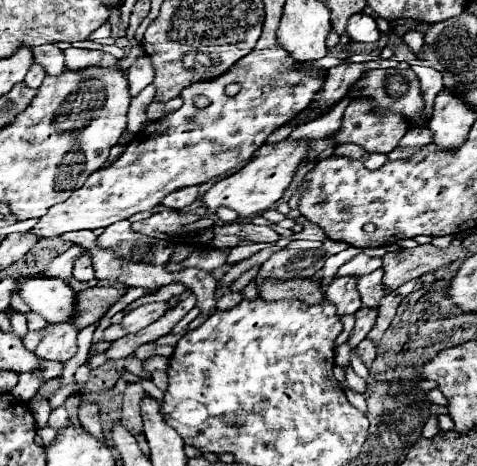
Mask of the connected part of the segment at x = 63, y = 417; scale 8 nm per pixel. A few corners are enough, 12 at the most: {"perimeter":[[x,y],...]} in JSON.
{"perimeter":[[65,408],[51,412],[49,422],[53,430],[61,430],[69,424]]}

